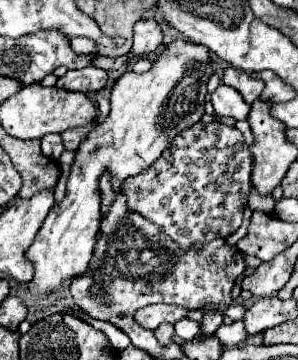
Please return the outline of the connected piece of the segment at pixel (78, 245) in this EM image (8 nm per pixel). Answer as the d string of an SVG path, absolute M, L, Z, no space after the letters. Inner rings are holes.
M171 43L167 51L155 59L147 73L135 75L131 71L117 79L111 89L111 111L107 119L97 123L81 141L79 149L75 151L75 163L71 165L65 197L61 203L51 207L39 233L27 249L27 257L35 265L35 277L29 285L31 293L53 293L61 289L63 281L69 281L71 277L83 275L83 271L87 271L97 241L99 223L103 219L99 177L107 171L113 191L121 193L121 183L127 177L137 175L139 171L147 171L169 147L175 135L199 123L205 113L205 83L211 73L213 61L207 47L195 43ZM189 71L197 71L199 81L195 87L187 87L183 93L175 93L177 85Z

